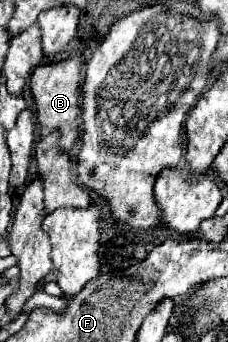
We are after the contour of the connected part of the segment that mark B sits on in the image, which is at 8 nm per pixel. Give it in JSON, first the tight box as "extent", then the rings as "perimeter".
{"extent":[31,57,85,151],"perimeter":[[[81,57],[57,61],[57,63],[43,63],[31,75],[31,91],[33,91],[35,103],[37,103],[37,121],[47,131],[61,129],[59,145],[61,145],[61,149],[67,149],[67,151],[75,147],[75,141],[81,131],[79,115],[81,115],[81,83],[83,83],[81,71],[83,71],[83,65],[85,65],[85,61]]]}

